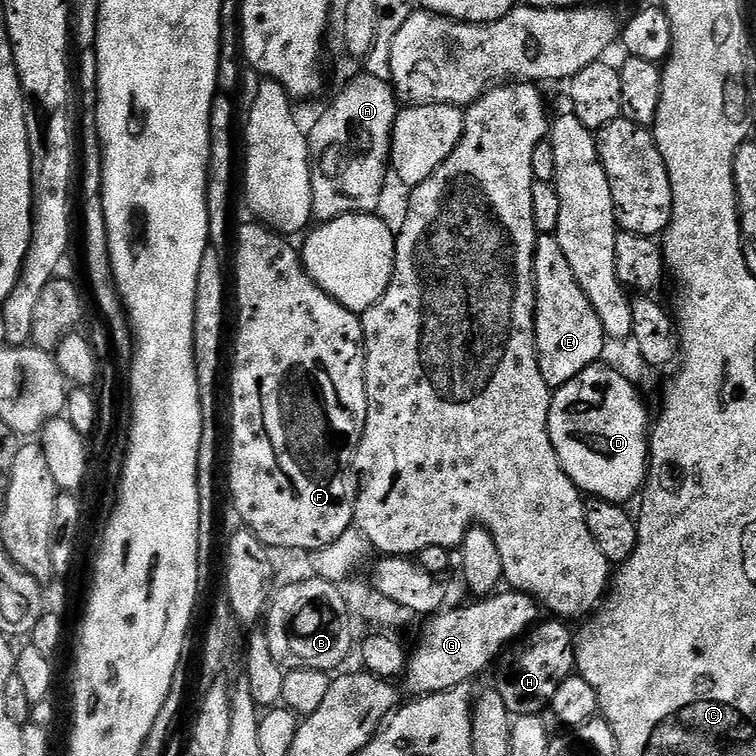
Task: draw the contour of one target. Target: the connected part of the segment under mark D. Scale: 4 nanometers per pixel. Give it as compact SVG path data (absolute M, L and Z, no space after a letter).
M597 362L582 370L570 382L555 389L548 433L554 442L554 450L564 467L564 473L575 482L581 493L589 497L609 500L611 504L623 505L632 495L645 487L650 463L650 420L648 408L640 392L616 368L603 368Z

